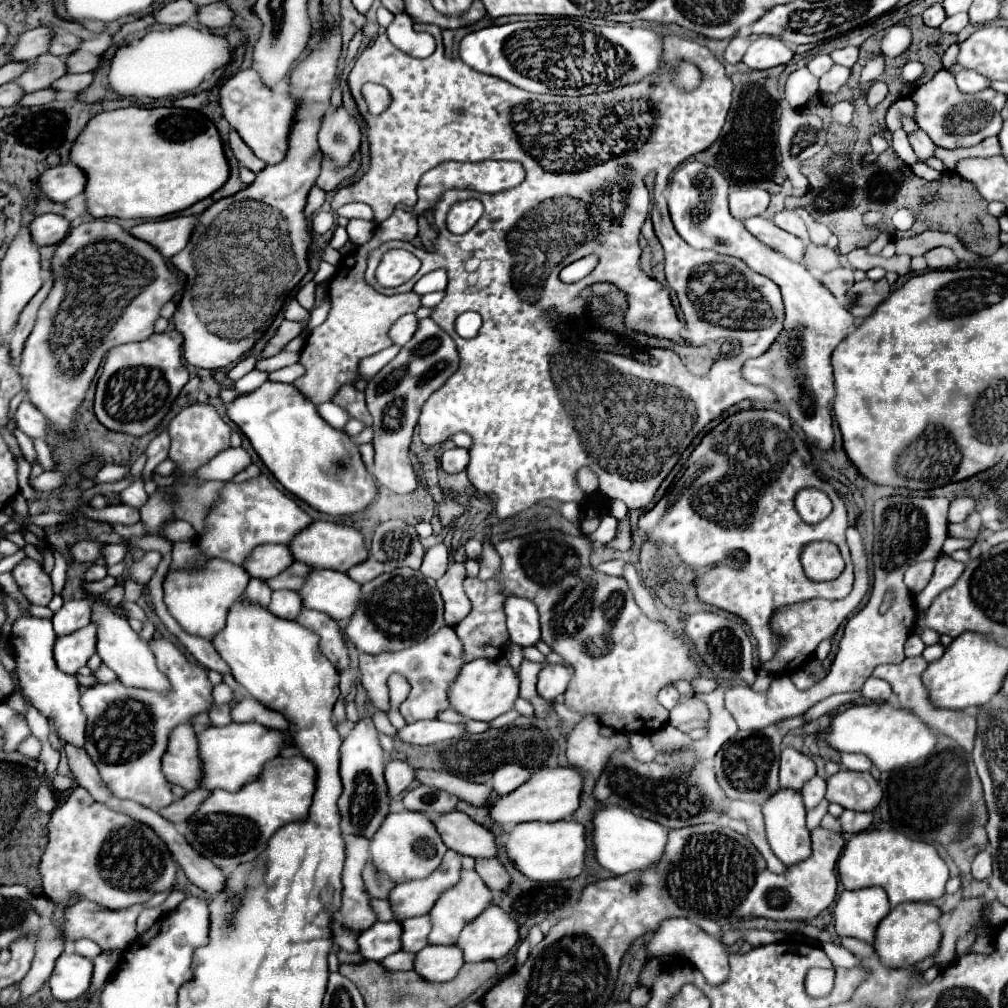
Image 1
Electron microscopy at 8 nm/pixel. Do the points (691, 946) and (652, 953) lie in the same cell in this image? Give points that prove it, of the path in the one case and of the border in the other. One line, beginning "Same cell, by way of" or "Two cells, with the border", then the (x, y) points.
Same cell, by way of (672, 948)

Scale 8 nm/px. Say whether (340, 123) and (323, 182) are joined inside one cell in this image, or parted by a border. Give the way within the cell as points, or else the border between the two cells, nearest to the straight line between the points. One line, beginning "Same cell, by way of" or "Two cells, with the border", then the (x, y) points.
Two cells, with the border (324, 156), (330, 158), (330, 160), (334, 162), (338, 170), (343, 170), (347, 165), (350, 165), (352, 163), (353, 157), (359, 152)

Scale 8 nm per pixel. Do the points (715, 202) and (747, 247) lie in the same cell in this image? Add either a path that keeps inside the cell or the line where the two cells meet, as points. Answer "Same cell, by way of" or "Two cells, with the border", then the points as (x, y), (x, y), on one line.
Same cell, by way of (727, 228)

